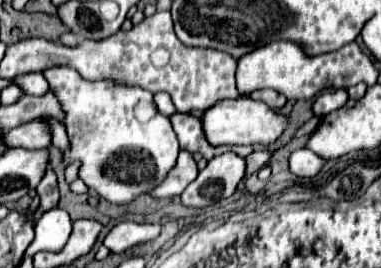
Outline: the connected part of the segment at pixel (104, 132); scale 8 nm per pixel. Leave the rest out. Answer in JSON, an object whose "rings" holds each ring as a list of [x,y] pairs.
{"rings":[[[52,67],[42,73],[46,81],[50,83],[50,89],[54,91],[62,111],[64,111],[64,127],[68,133],[70,147],[62,151],[62,163],[68,167],[70,163],[78,161],[78,177],[94,189],[100,197],[104,197],[110,203],[130,203],[134,197],[148,193],[154,189],[166,173],[176,165],[178,157],[178,139],[172,129],[172,123],[168,117],[164,117],[152,99],[152,93],[144,91],[142,87],[128,87],[112,83],[110,79],[104,81],[86,81],[82,75],[72,67]]]}

